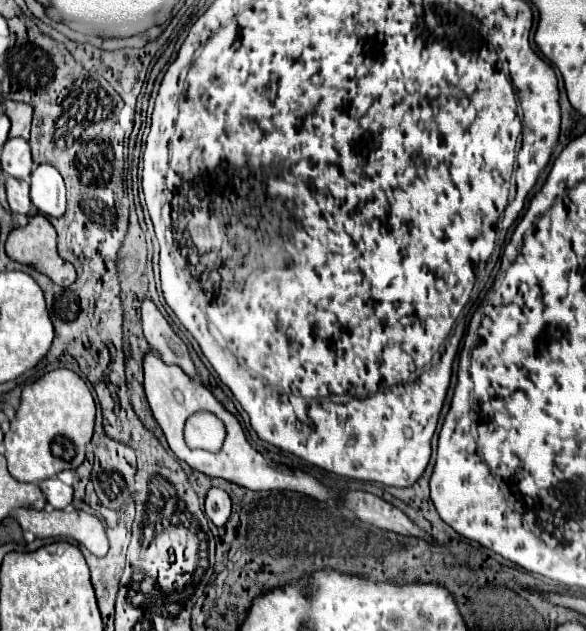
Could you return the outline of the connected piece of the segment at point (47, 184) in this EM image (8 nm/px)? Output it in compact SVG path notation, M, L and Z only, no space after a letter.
M38 165L32 171L30 199L34 207L48 217L62 217L66 209L64 179L52 165Z

